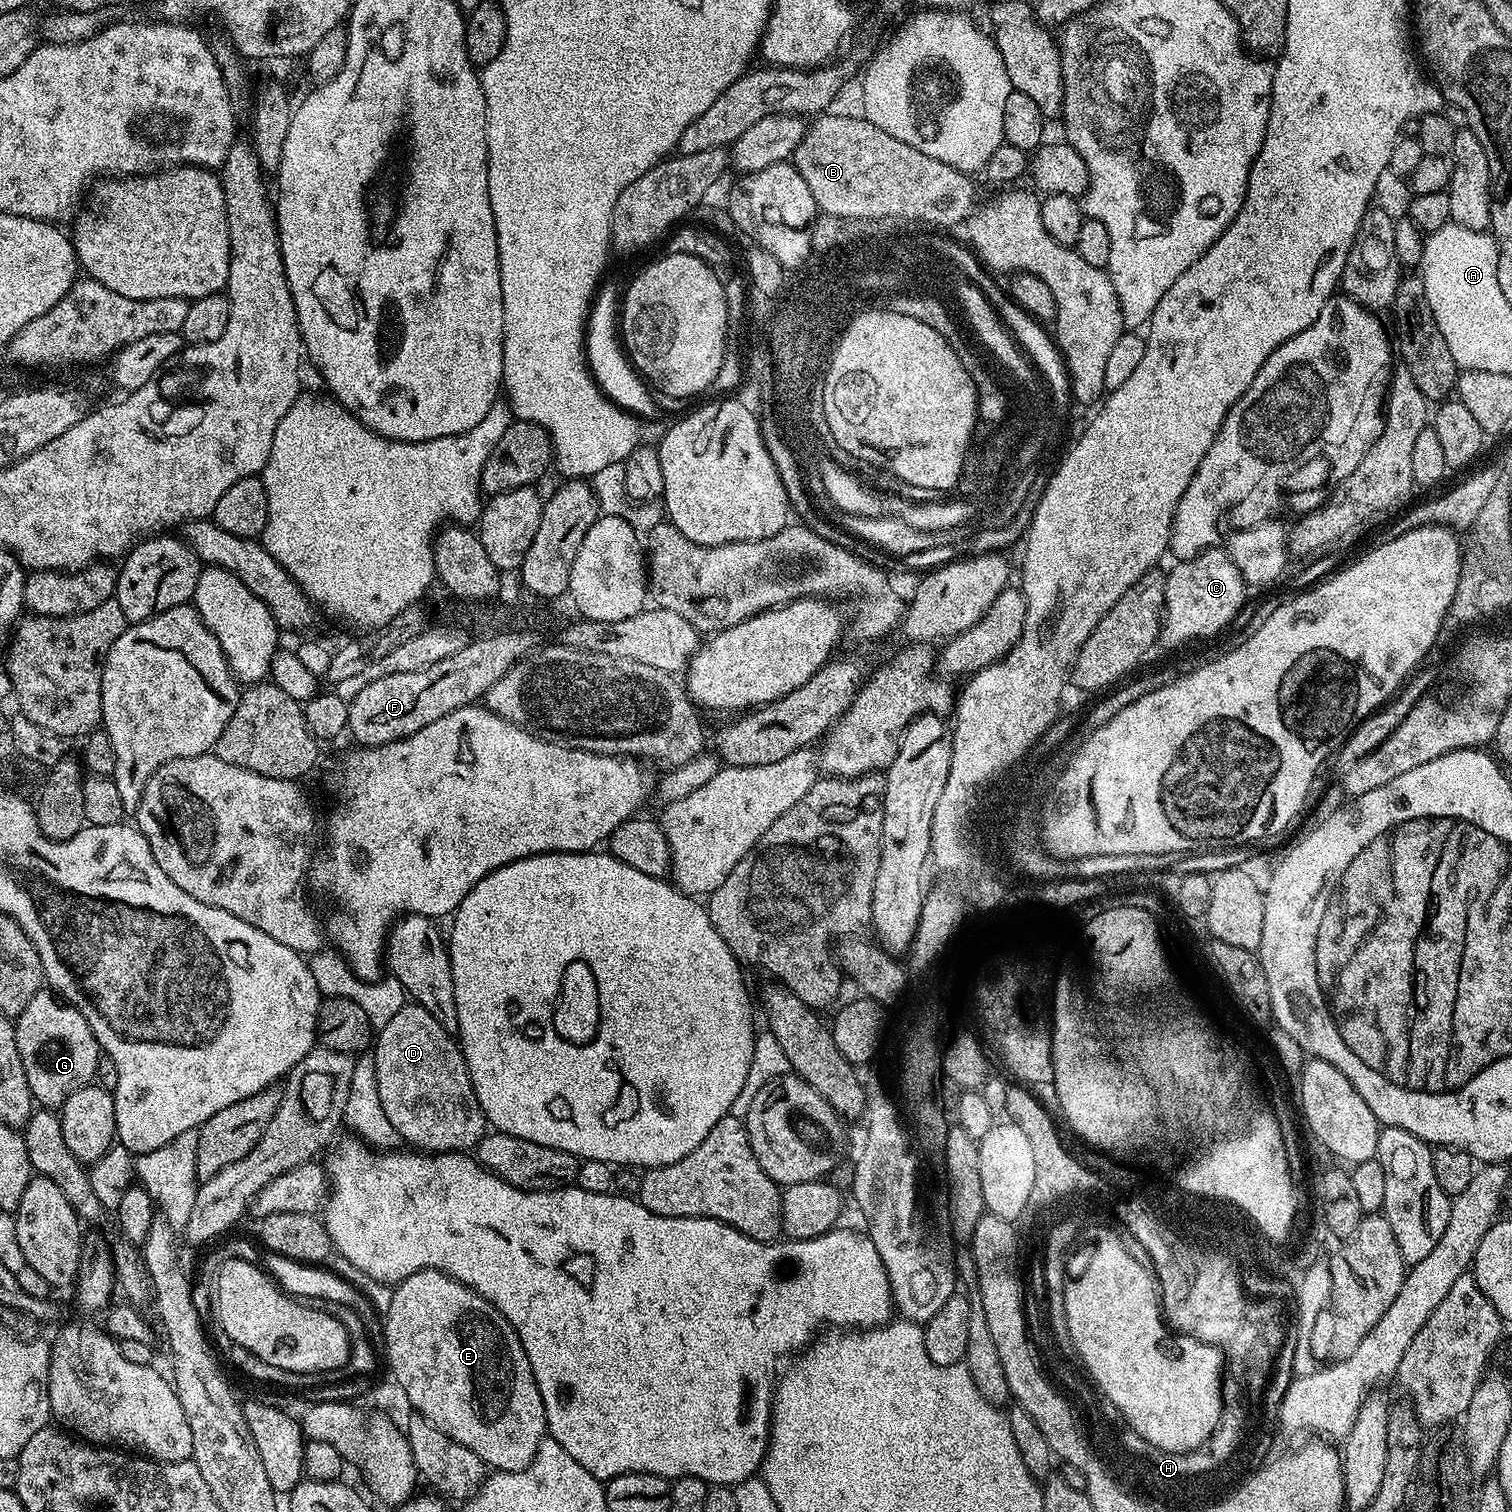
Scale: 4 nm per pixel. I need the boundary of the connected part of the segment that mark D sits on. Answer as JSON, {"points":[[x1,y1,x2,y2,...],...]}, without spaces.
{"points":[[415,1002,405,1003,394,1018,375,1033,372,1056,383,1113,405,1145,424,1154,468,1152,475,1149,486,1135,486,1121,472,1089,464,1053,460,1051,453,1033,447,1032,438,1018,430,1014,430,1010]]}

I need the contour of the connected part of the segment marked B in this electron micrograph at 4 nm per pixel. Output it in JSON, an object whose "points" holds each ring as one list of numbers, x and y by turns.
{"points":[[820,114,807,125,802,142,792,155,798,174,810,186,814,202,825,217,846,218,847,220,902,220,913,222,918,218,934,219,939,225,963,225,977,207,976,184,967,171,946,166,914,146,906,146,899,138,890,138,886,130,878,130,874,122,856,116,832,116]]}

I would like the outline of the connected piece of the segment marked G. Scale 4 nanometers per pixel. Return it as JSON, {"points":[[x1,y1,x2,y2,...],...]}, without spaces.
{"points":[[41,990,34,994,14,1023,18,1055,22,1058,26,1082,30,1082,32,1098,37,1105,48,1110,59,1109,74,1090,97,1079,96,1067,102,1055,100,1043,79,1010,61,1000,55,992]]}

